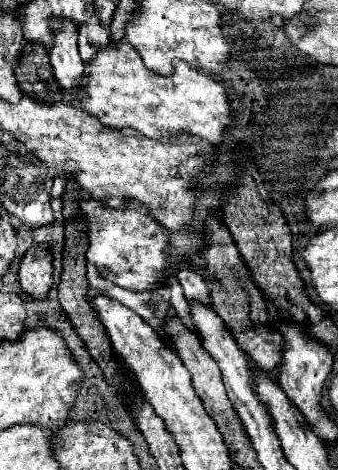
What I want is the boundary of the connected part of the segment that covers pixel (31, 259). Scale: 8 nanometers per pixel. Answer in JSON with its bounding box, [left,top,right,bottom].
[18,243,54,299]

